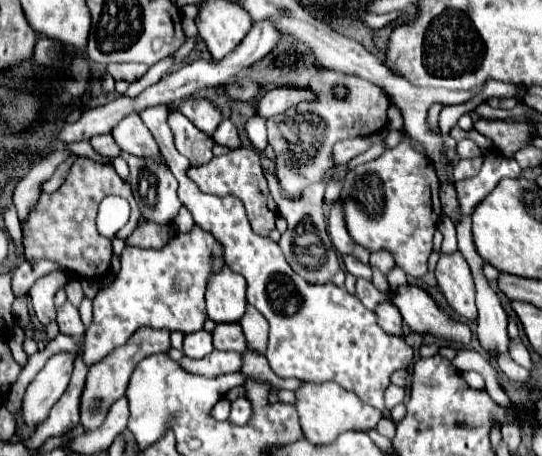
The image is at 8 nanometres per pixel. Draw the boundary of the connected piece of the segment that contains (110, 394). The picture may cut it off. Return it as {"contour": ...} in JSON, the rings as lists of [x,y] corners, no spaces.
{"contour":[[[140,327],[138,331],[134,331],[134,335],[122,347],[116,347],[106,359],[102,359],[94,367],[90,367],[86,387],[84,387],[84,393],[82,393],[82,417],[80,417],[80,423],[88,431],[100,427],[106,413],[108,413],[108,409],[110,409],[110,405],[124,395],[124,391],[128,387],[128,379],[130,379],[134,367],[138,365],[138,361],[142,361],[144,357],[154,355],[154,353],[164,353],[168,349],[170,349],[170,331],[152,329],[152,327]]]}

